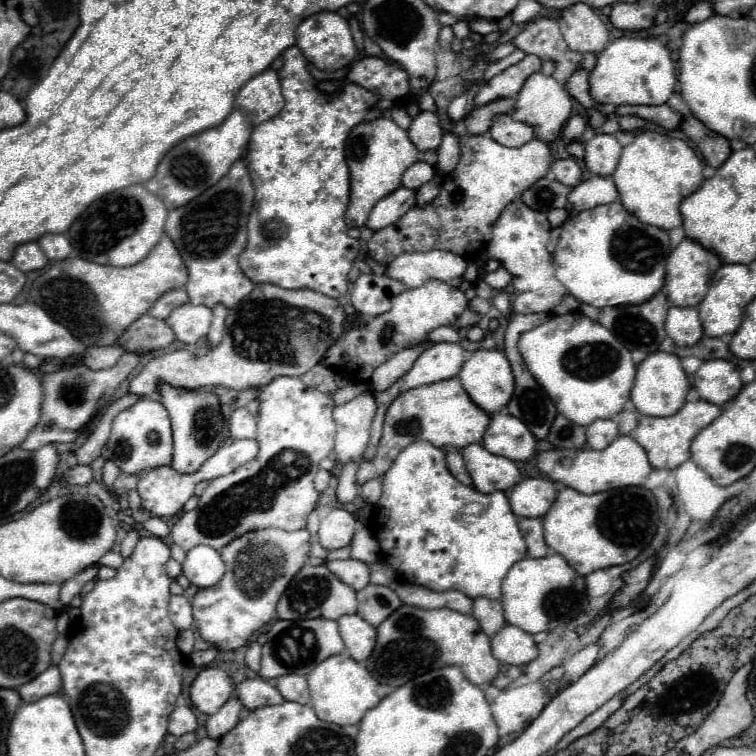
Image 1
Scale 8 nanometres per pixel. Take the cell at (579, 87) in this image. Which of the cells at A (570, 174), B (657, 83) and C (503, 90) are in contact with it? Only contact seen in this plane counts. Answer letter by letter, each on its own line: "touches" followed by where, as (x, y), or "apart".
A: apart
B: touches (591, 95)
C: apart

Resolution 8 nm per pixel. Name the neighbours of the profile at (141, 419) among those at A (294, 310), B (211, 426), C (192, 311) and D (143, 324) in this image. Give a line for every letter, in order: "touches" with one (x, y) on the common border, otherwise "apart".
A: touches (149, 397)
B: touches (171, 428)
C: apart
D: apart

